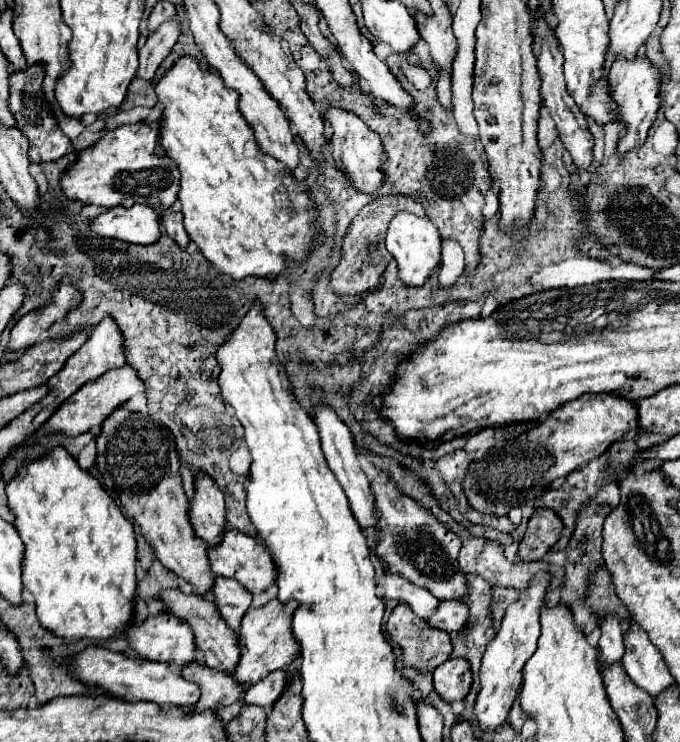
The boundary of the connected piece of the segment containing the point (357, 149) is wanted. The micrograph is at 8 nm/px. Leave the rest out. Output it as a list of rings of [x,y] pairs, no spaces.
[[[342,109],[326,111],[326,123],[332,131],[332,155],[334,155],[336,167],[346,173],[348,181],[358,191],[364,191],[364,193],[376,191],[384,183],[384,173],[380,171],[380,165],[386,159],[380,137],[374,131],[370,131],[360,117],[356,117],[354,113],[342,111]]]

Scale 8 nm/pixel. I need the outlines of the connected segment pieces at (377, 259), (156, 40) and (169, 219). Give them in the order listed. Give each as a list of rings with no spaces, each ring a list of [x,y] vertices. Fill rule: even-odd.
[[[384,195],[384,197],[374,197],[352,221],[348,235],[344,237],[344,245],[342,245],[342,263],[338,265],[338,269],[332,273],[332,289],[338,295],[362,295],[366,291],[376,291],[380,287],[380,275],[386,269],[388,261],[390,261],[390,253],[384,247],[384,237],[386,237],[386,229],[390,219],[398,213],[398,211],[410,211],[410,213],[418,213],[424,215],[424,207],[422,203],[410,199],[408,195]]]
[[[180,17],[172,23],[162,23],[162,27],[146,39],[146,45],[140,49],[140,65],[136,71],[138,79],[150,81],[156,75],[160,63],[170,55],[174,43],[180,37]]]
[[[166,211],[164,215],[162,215],[162,223],[164,223],[164,231],[166,231],[166,235],[170,235],[182,249],[186,249],[186,245],[188,245],[188,235],[186,235],[186,231],[184,231],[184,225],[182,225],[182,215],[180,213],[170,213],[170,211]]]

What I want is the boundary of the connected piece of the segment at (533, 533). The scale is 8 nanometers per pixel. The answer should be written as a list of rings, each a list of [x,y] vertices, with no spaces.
[[[538,509],[528,521],[528,529],[520,541],[518,555],[522,561],[540,561],[550,547],[560,539],[562,521],[552,509]]]

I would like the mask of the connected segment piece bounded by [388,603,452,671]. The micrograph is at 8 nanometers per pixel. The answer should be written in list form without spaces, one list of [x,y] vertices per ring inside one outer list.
[[[398,603],[390,613],[388,633],[402,647],[404,663],[420,671],[436,669],[450,657],[450,635],[424,625],[406,603]]]

